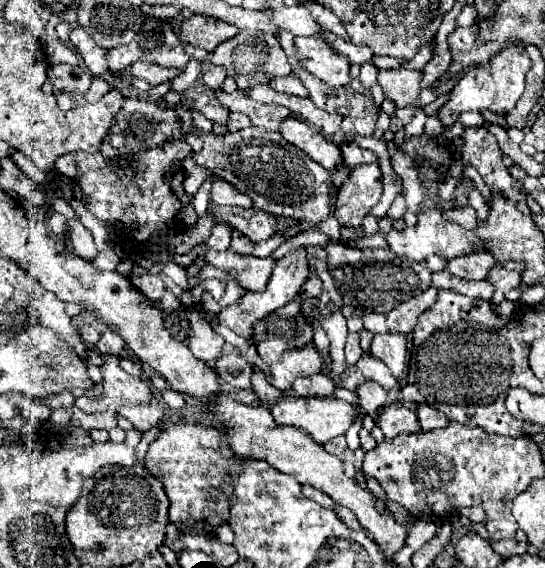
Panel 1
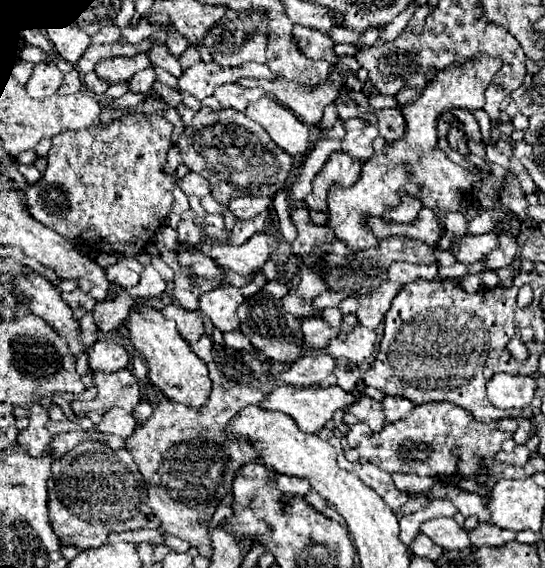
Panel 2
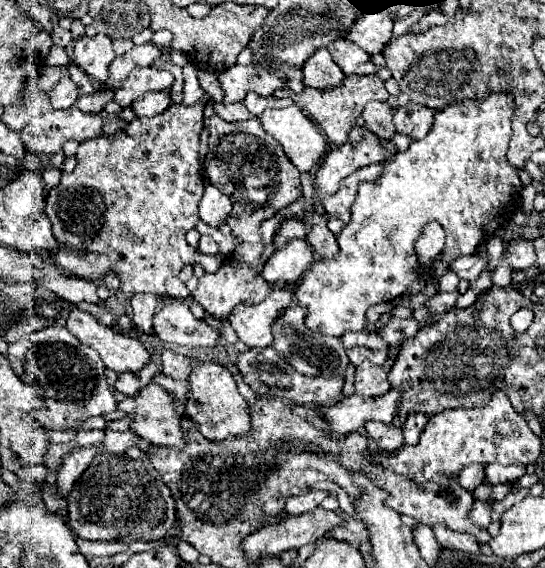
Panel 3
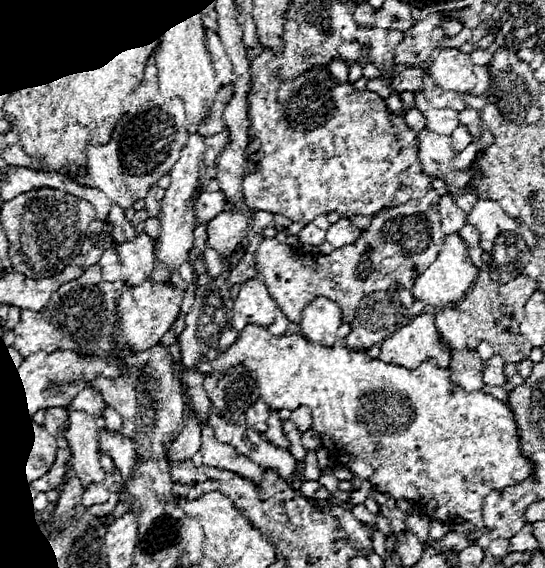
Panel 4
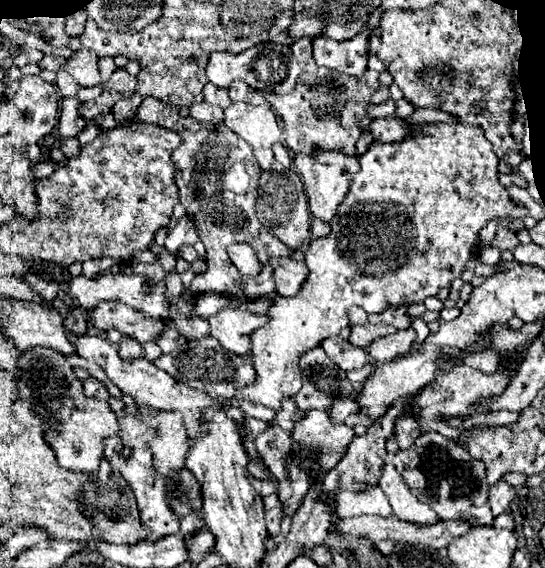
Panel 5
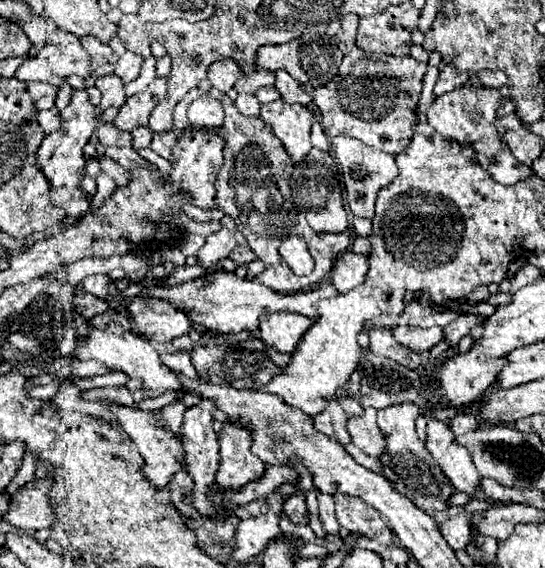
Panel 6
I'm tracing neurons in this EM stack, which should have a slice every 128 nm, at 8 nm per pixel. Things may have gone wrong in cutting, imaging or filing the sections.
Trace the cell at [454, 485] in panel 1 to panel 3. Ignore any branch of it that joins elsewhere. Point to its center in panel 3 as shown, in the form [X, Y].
[458, 438]

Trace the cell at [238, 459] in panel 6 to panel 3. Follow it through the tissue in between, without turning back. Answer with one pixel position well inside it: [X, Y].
[154, 420]

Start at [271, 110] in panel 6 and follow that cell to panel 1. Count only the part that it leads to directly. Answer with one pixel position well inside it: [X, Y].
[304, 137]

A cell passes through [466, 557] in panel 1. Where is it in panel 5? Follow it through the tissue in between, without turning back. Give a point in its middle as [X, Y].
[405, 506]

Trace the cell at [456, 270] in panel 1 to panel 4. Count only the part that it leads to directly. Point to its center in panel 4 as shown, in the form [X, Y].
[409, 551]

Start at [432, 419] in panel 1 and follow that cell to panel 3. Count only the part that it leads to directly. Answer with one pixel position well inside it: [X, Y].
[413, 427]

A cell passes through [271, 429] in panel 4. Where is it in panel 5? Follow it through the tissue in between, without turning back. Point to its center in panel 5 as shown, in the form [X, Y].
[384, 349]

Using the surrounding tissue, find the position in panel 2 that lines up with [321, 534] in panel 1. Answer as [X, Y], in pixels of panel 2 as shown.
[299, 521]

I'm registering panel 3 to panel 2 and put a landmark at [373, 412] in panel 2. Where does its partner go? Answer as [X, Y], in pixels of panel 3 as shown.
[396, 426]

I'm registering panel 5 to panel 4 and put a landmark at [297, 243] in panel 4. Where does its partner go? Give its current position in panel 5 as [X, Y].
[190, 265]

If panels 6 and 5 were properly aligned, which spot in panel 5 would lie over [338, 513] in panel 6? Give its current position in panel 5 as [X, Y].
[280, 518]

